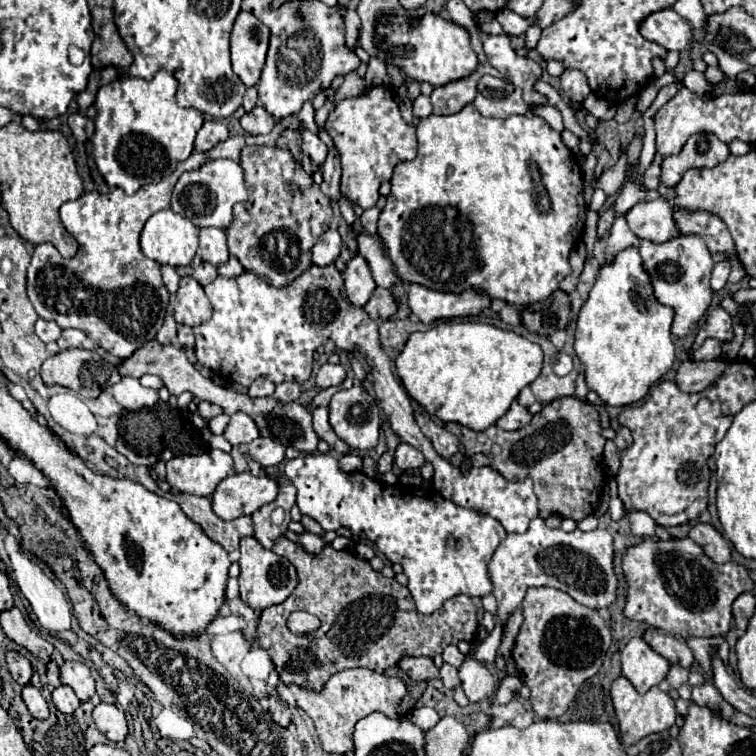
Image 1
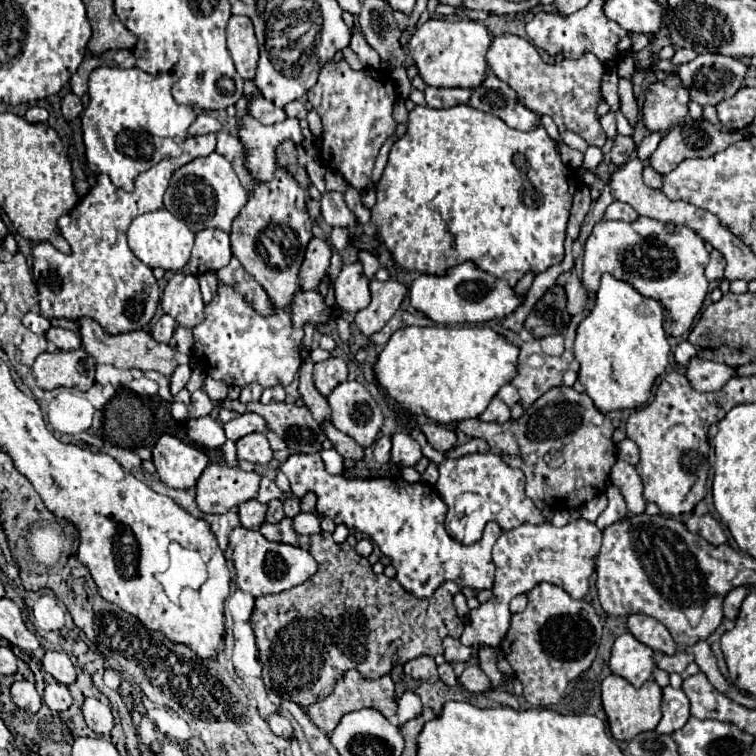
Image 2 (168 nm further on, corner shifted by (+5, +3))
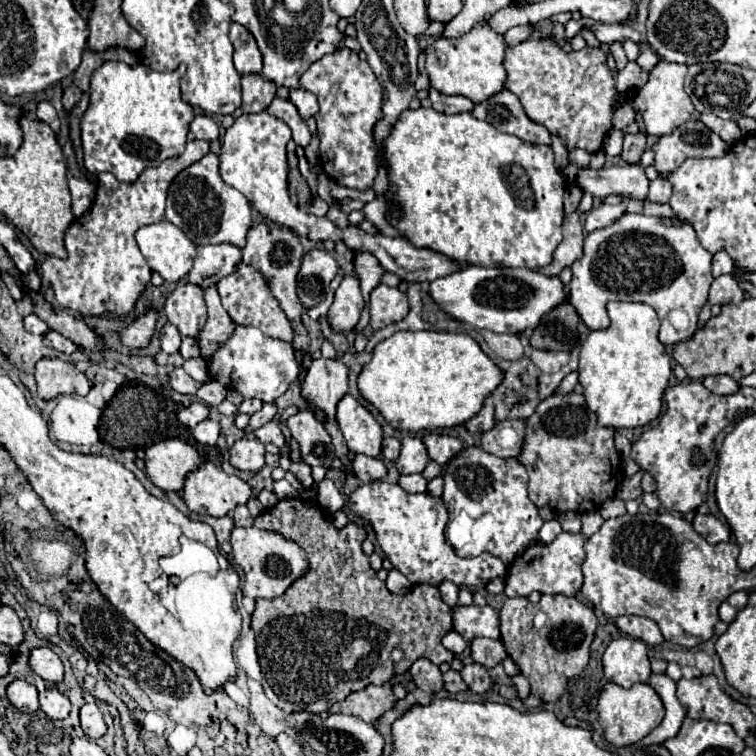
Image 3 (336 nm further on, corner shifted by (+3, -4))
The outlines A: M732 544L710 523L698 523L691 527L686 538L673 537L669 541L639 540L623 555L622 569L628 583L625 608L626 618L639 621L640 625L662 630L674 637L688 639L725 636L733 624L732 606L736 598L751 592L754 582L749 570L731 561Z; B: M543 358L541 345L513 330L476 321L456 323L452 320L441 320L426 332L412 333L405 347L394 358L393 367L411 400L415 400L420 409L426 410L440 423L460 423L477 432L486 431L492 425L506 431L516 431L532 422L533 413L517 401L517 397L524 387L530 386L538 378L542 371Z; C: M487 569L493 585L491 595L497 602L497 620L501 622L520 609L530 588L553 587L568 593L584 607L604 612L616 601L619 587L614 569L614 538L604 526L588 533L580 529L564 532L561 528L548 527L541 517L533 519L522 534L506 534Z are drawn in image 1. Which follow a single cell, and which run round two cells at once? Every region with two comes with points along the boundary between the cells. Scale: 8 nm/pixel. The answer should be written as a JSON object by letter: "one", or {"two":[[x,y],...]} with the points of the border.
{"A":{"two":[[687,537],[691,538],[716,563],[730,561]]},"B":{"two":[[516,400],[511,403],[507,411],[496,421],[496,424]]},"C":"one"}

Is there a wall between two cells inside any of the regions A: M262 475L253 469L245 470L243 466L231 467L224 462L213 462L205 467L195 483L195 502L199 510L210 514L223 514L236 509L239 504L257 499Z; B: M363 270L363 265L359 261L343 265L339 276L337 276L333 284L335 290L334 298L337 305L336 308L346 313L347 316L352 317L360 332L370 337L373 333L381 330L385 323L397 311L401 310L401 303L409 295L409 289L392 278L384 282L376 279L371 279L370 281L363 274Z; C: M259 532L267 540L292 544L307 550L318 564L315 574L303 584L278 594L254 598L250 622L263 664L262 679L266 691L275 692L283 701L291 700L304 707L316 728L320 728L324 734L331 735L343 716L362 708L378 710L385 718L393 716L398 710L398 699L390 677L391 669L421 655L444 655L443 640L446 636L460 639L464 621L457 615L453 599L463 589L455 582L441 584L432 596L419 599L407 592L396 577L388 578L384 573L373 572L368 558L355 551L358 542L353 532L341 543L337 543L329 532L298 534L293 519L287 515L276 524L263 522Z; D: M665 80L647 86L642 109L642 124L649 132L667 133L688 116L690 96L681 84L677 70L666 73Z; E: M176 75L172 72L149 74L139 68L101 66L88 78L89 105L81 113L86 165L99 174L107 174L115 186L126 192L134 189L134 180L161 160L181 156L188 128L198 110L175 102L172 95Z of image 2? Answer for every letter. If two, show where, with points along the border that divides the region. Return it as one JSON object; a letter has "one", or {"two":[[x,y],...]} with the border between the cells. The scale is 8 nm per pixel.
{"A":"one","B":{"two":[[370,281],[368,283],[369,303],[351,316]]},"C":{"two":[[389,675],[367,679],[355,669],[349,669],[335,683],[328,695],[304,707]]},"D":"one","E":"one"}

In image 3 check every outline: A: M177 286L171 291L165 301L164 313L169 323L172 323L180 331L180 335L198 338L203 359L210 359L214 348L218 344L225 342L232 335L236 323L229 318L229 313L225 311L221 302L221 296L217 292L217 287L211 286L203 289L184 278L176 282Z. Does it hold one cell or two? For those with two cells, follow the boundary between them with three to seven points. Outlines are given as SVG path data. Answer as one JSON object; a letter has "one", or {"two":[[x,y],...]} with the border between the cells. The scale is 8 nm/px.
{"A":{"two":[[204,290],[203,300],[207,317],[205,324],[197,335],[198,337]]}}

